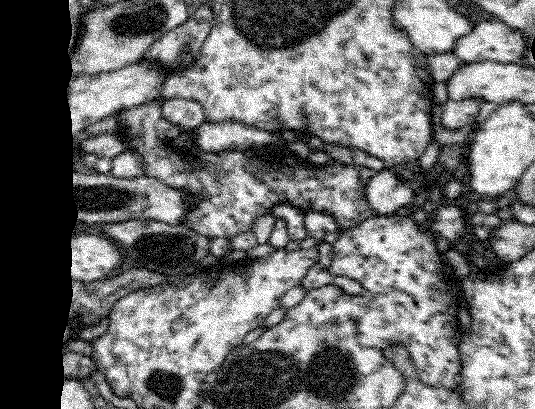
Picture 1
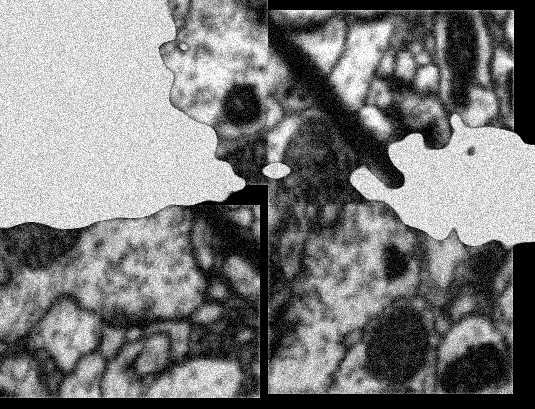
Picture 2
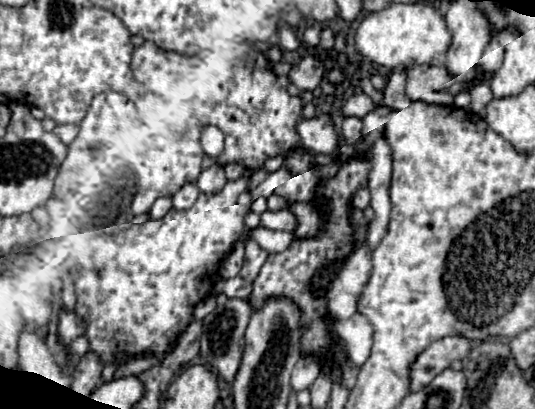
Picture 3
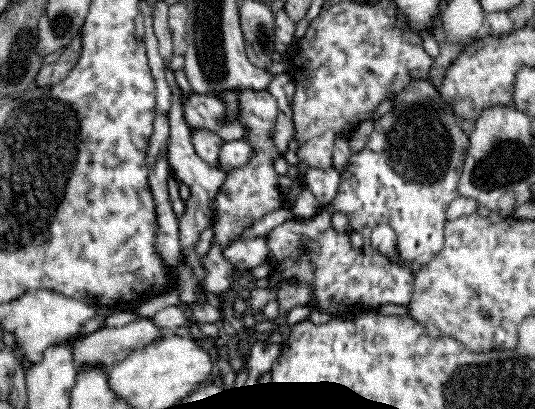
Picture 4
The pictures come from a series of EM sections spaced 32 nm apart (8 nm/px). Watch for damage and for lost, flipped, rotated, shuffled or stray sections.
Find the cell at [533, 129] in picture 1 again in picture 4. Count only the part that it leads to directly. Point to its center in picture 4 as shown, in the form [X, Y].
[157, 376]

